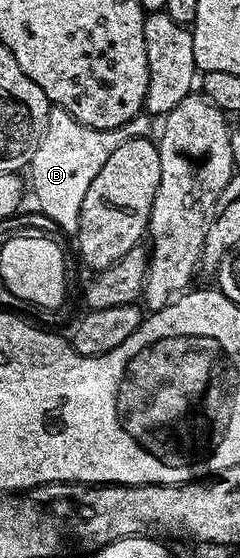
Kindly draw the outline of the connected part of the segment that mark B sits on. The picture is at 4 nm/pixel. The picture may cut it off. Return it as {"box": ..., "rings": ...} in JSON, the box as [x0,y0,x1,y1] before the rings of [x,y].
{"box":[29,106,166,232],"rings":[[[52,106],[45,133],[29,164],[29,191],[35,194],[40,213],[52,219],[61,230],[78,232],[81,201],[85,201],[85,193],[89,193],[89,185],[93,185],[93,177],[101,173],[101,165],[109,161],[113,149],[125,145],[125,141],[130,139],[154,140],[162,135],[166,124],[166,118],[140,113],[117,129],[89,129],[89,125],[81,125],[81,121],[75,120],[65,109]]]}

